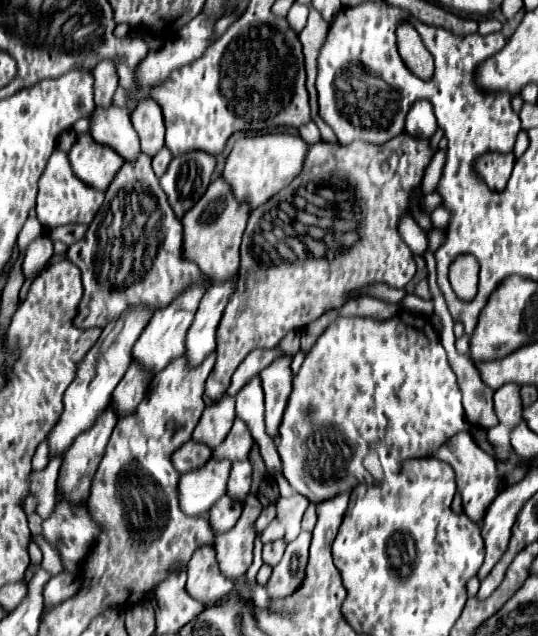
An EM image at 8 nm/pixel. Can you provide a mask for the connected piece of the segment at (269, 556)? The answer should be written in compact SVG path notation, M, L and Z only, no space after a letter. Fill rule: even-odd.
M278 539L278 541L272 541L272 543L266 543L264 545L264 563L268 563L268 565L276 565L276 563L280 563L280 559L282 559L282 555L284 555L284 551L286 551L286 541L284 539Z

